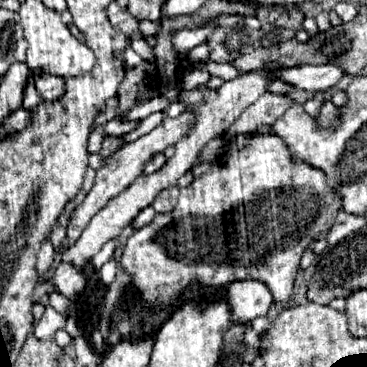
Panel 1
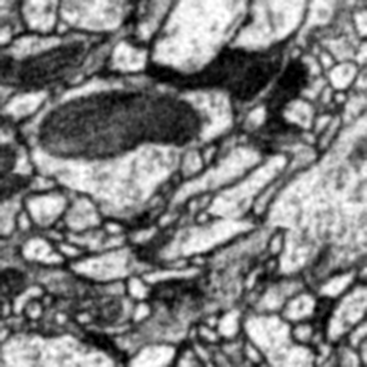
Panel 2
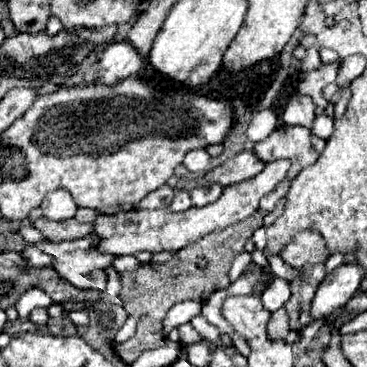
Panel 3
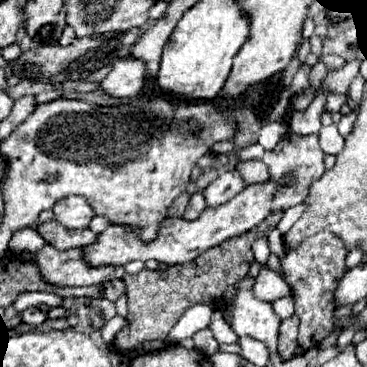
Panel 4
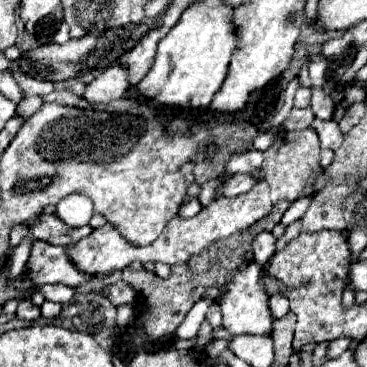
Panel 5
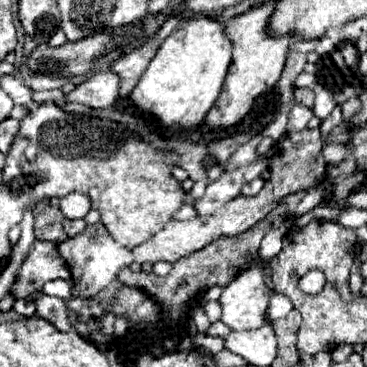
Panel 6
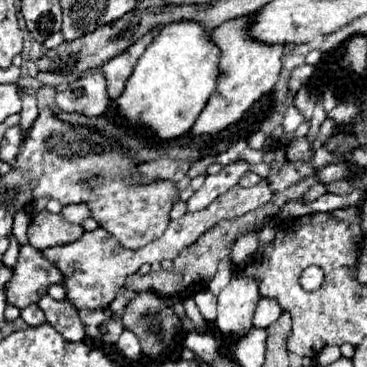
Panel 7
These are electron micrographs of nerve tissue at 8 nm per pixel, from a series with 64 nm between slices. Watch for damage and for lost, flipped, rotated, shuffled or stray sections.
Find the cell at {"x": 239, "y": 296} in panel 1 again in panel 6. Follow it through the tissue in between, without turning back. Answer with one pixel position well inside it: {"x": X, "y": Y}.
{"x": 102, "y": 91}

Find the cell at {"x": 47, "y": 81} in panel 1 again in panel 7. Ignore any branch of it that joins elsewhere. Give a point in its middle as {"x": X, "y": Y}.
{"x": 269, "y": 311}

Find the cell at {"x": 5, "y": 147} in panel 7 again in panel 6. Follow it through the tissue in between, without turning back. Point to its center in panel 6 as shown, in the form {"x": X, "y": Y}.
{"x": 8, "y": 130}

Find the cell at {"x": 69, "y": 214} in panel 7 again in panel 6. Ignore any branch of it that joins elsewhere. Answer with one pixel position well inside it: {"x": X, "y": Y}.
{"x": 75, "y": 206}

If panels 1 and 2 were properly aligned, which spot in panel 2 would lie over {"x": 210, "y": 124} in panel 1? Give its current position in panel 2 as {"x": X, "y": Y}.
{"x": 160, "y": 241}

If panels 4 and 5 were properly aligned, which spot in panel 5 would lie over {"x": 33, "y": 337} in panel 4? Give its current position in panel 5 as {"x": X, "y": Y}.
{"x": 29, "y": 332}

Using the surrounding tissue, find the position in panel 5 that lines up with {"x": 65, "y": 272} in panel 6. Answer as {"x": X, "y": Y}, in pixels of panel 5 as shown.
{"x": 67, "y": 275}

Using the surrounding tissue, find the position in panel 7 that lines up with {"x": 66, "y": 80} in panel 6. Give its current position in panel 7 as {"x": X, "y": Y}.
{"x": 66, "y": 79}

